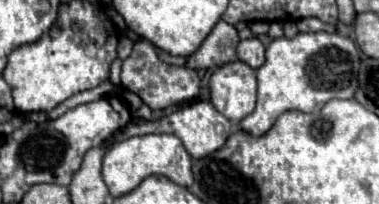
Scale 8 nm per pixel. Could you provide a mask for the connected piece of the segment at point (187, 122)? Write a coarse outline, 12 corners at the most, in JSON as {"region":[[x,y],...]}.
{"region":[[202,100],[146,124],[130,122],[110,142],[174,134],[192,158],[222,148],[230,122]]}

